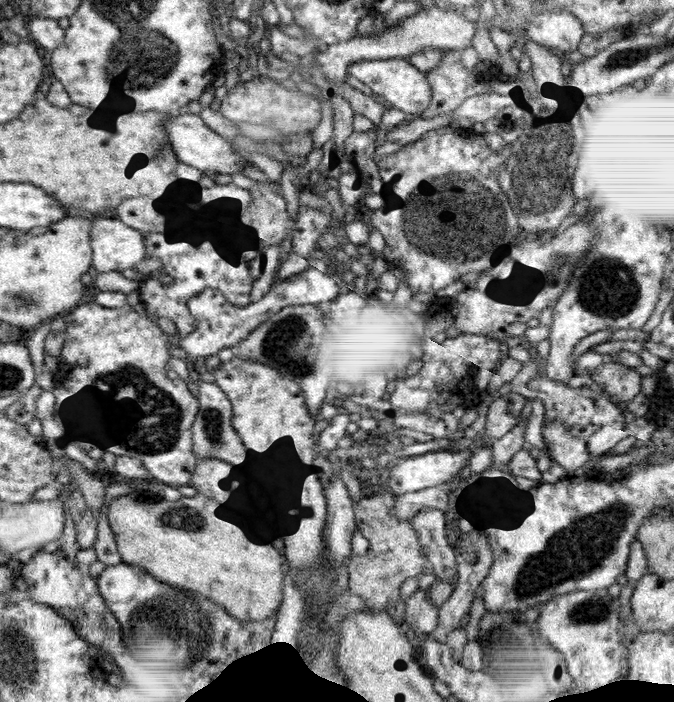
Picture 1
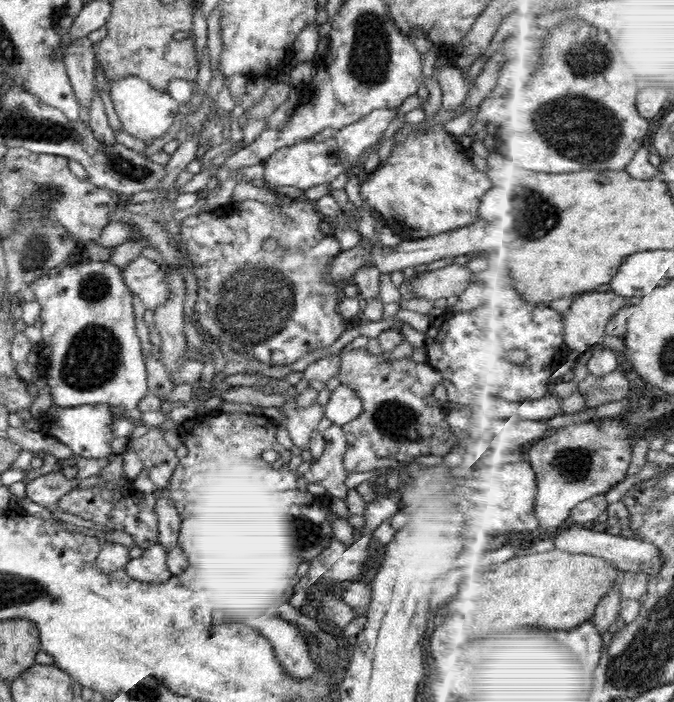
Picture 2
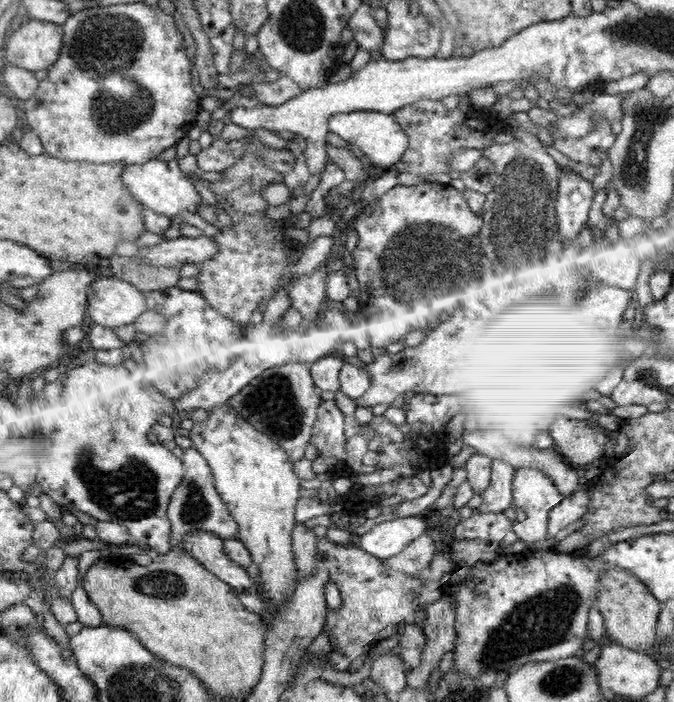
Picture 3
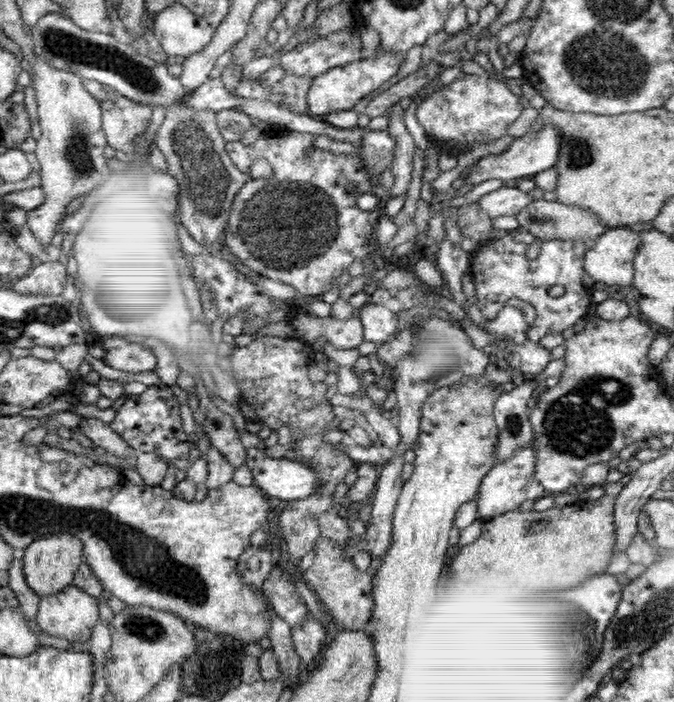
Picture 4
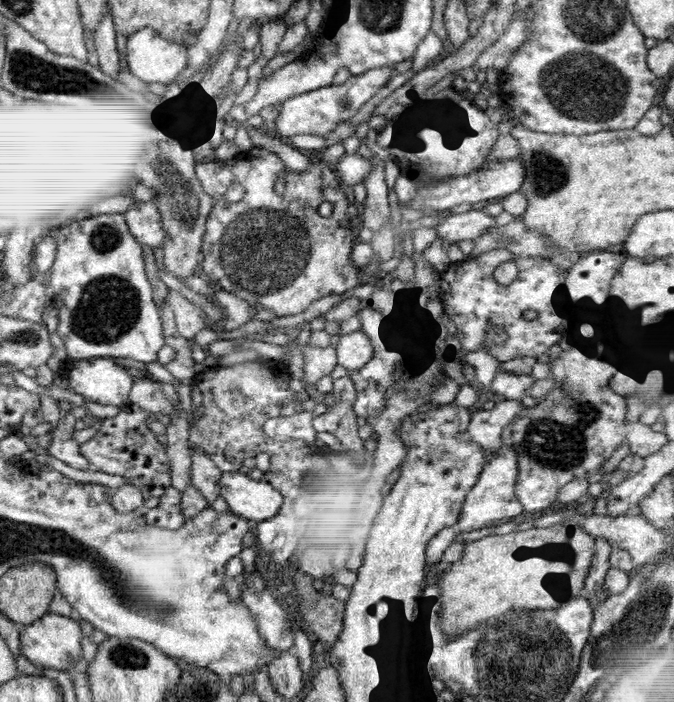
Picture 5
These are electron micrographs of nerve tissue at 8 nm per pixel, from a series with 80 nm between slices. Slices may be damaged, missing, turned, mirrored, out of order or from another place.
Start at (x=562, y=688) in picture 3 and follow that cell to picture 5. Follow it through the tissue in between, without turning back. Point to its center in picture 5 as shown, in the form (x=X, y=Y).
(x=129, y=677)

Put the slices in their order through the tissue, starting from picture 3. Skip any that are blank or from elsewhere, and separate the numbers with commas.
3, 1, 4, 5, 2

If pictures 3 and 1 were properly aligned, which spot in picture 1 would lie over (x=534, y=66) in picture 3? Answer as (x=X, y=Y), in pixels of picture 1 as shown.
(x=559, y=14)

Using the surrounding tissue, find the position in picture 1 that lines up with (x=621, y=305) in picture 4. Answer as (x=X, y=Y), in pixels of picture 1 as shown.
(x=102, y=297)

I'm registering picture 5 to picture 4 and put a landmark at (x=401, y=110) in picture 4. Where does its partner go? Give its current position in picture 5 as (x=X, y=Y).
(x=374, y=132)

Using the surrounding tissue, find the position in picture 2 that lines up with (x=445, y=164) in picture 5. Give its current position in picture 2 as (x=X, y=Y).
(x=433, y=216)

